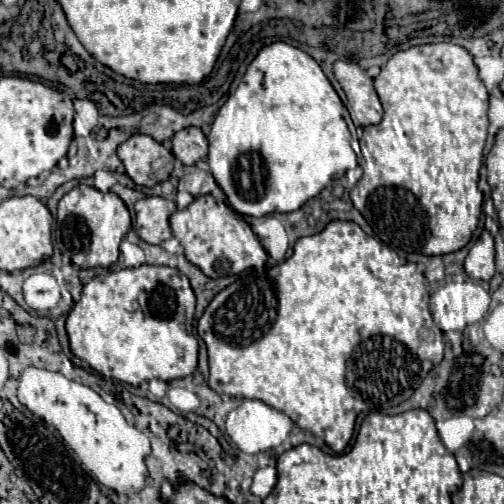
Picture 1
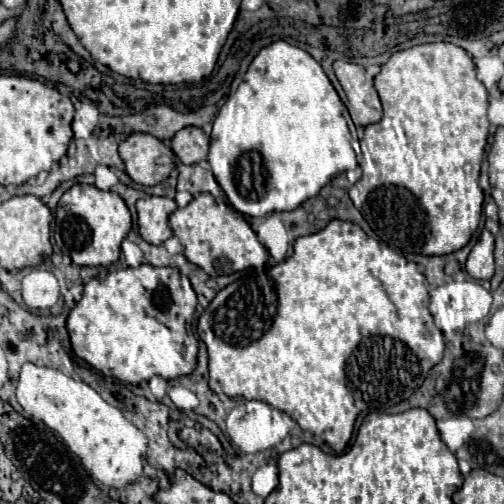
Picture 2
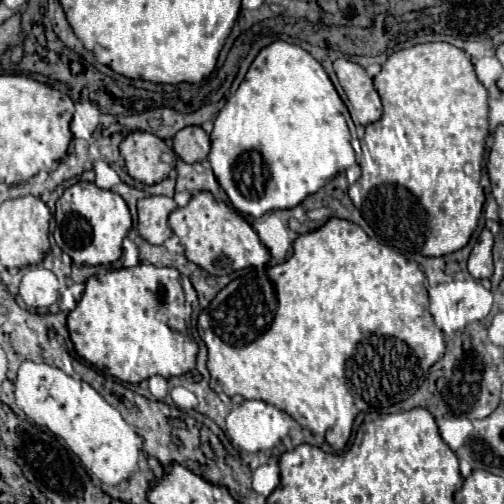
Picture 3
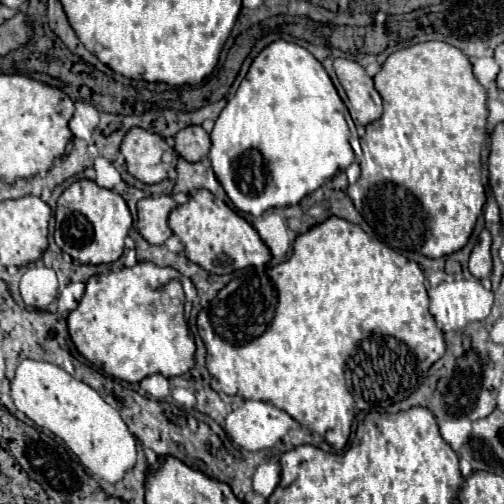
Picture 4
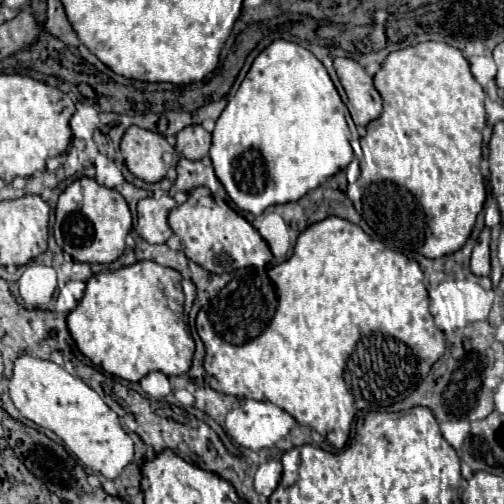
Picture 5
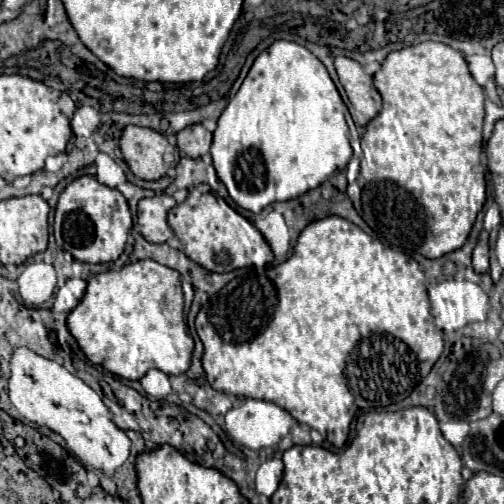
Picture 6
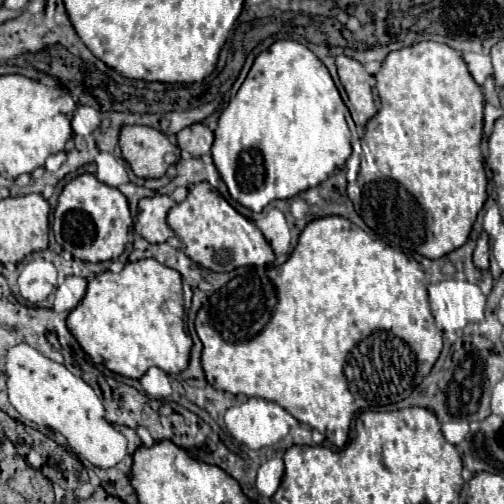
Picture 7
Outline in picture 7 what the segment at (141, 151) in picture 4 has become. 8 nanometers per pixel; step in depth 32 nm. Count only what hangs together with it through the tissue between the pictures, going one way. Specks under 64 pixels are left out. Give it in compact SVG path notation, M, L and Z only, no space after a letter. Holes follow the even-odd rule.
M124 126L118 144L122 144L122 158L138 178L164 176L168 170L164 156L168 152L180 152L162 132L150 126Z

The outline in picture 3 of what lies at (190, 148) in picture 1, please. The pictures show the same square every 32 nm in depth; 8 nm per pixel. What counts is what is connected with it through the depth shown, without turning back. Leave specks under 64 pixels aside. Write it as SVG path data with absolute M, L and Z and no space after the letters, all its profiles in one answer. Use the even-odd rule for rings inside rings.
M186 126L174 136L174 152L186 162L202 162L210 152L210 136L200 126Z

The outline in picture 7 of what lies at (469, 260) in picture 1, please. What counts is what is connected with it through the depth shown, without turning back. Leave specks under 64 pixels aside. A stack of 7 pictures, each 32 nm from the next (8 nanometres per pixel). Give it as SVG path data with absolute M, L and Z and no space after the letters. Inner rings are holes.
M482 232L478 236L478 244L474 250L474 266L478 270L488 270L488 258L490 258L490 246L488 246L488 234Z

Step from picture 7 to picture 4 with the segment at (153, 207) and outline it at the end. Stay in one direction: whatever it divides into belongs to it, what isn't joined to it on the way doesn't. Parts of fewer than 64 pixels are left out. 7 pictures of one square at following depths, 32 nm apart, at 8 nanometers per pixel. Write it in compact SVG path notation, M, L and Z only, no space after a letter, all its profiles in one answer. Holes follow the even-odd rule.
M148 196L138 202L136 230L150 244L164 244L172 230L168 226L168 214L176 208L172 196Z

